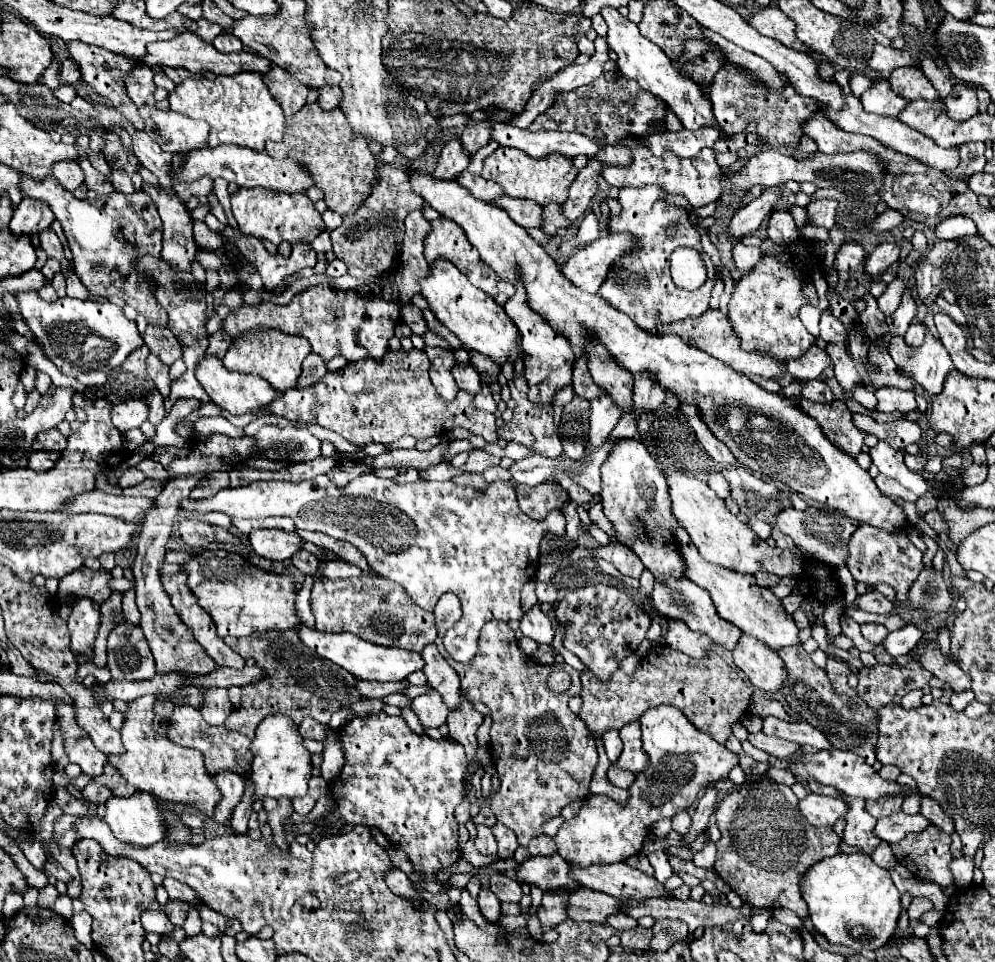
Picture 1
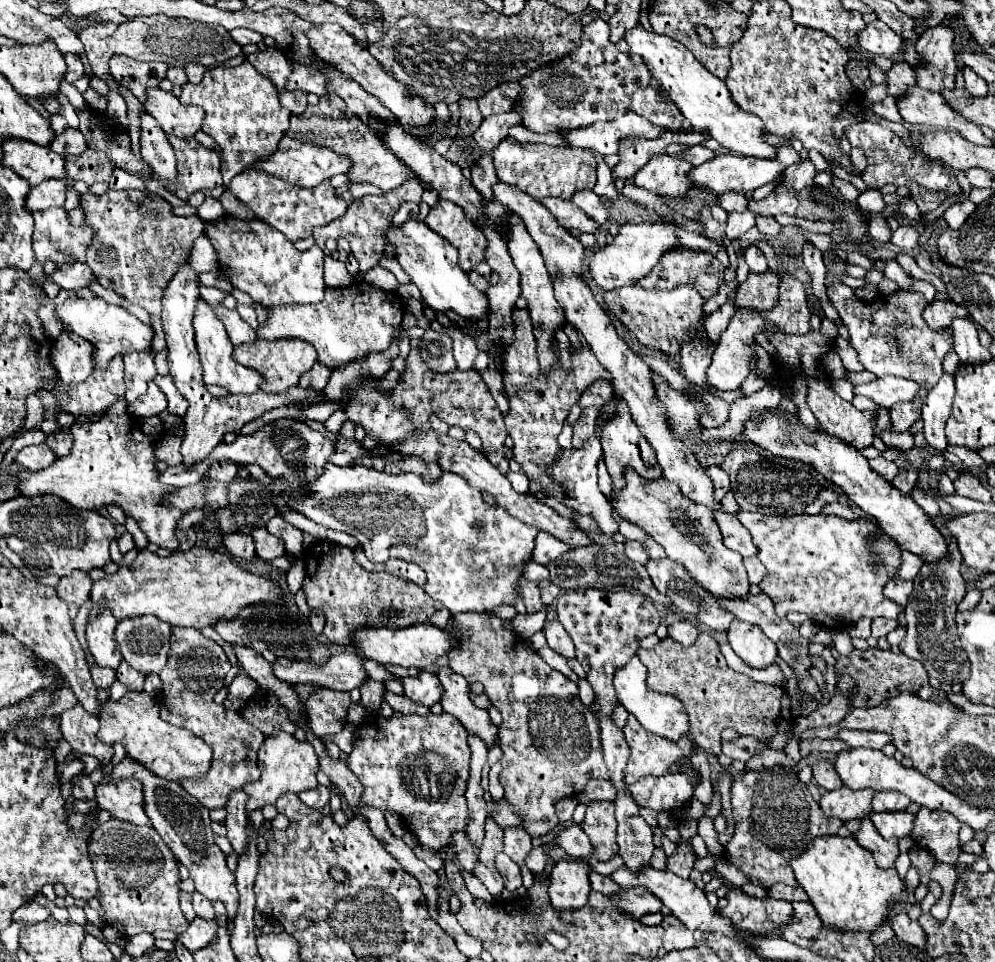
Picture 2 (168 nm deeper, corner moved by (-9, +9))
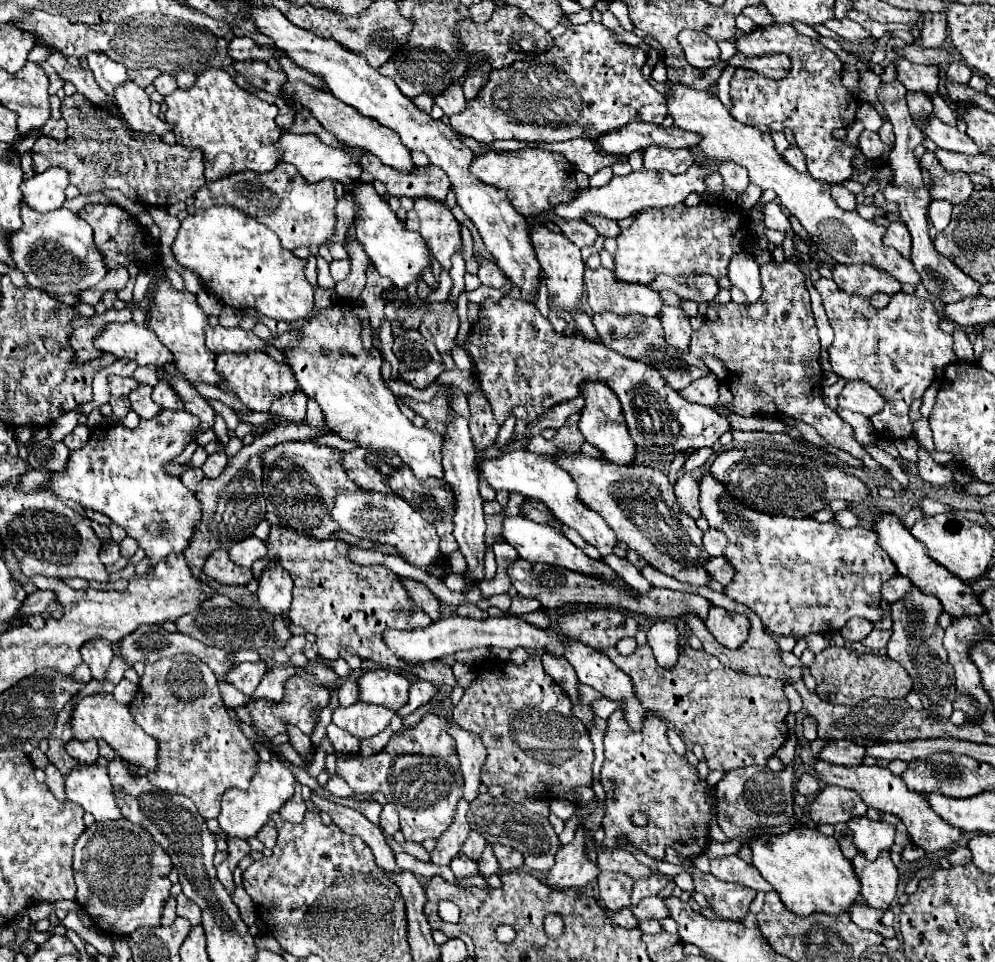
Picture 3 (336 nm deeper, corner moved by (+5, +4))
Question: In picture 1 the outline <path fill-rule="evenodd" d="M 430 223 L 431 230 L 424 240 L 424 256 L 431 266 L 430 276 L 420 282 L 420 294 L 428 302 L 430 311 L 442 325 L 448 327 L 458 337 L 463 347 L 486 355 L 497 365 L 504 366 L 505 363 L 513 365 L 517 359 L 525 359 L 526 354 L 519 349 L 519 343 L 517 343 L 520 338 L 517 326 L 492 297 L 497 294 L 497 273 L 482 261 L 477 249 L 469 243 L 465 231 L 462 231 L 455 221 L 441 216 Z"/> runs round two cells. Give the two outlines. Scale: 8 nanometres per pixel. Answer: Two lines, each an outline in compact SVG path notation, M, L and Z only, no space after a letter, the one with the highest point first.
M443 216L430 221L430 223L431 230L424 240L424 256L427 263L433 266L438 259L445 258L447 261L450 261L451 264L455 265L463 275L466 275L474 287L483 290L484 293L490 296L497 294L497 273L482 261L477 249L474 249L473 245L469 243L465 231L462 231L455 221L451 221Z
M445 258L431 266L430 276L420 282L420 294L424 297L435 317L455 334L461 345L486 355L499 366L525 359L519 349L520 333L501 305L483 290L474 287L466 275Z

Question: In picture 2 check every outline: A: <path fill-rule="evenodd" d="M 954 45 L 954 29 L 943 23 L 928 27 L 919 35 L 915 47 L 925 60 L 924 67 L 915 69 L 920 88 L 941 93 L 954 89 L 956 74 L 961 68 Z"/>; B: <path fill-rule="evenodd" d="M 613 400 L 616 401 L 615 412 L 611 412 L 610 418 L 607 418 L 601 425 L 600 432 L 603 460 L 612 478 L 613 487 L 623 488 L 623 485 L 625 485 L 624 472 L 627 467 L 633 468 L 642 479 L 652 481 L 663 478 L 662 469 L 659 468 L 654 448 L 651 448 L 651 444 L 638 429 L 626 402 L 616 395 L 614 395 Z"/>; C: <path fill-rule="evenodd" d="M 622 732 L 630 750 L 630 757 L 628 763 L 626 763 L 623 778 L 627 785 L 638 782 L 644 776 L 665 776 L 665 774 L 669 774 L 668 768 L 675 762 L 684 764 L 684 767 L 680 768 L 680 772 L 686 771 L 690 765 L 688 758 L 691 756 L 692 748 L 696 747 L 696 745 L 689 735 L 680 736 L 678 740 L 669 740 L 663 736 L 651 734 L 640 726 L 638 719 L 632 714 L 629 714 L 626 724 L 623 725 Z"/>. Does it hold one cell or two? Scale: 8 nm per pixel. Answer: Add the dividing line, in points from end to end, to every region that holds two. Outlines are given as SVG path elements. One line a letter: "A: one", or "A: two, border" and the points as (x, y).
A: one
B: one
C: one

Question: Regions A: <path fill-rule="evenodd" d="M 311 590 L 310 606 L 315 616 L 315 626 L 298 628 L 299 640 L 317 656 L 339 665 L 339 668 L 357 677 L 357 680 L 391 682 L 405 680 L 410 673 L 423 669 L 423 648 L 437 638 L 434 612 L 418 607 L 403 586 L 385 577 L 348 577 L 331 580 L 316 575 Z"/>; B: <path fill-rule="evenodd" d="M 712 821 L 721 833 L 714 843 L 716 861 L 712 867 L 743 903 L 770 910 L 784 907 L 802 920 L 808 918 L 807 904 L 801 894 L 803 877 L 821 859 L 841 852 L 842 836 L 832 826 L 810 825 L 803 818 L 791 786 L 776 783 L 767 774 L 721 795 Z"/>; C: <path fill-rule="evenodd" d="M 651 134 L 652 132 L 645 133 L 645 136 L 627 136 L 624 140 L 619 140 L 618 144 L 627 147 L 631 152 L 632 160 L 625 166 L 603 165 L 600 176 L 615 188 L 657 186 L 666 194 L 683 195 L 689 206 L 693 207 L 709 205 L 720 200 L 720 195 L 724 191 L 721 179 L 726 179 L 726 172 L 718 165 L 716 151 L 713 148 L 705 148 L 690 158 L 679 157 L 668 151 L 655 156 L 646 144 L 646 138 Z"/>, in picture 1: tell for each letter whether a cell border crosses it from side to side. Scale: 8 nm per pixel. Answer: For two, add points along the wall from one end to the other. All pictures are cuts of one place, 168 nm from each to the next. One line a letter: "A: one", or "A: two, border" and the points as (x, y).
A: two, border (313, 627), (328, 632), (352, 632), (373, 643), (411, 649), (420, 654)
B: one
C: one

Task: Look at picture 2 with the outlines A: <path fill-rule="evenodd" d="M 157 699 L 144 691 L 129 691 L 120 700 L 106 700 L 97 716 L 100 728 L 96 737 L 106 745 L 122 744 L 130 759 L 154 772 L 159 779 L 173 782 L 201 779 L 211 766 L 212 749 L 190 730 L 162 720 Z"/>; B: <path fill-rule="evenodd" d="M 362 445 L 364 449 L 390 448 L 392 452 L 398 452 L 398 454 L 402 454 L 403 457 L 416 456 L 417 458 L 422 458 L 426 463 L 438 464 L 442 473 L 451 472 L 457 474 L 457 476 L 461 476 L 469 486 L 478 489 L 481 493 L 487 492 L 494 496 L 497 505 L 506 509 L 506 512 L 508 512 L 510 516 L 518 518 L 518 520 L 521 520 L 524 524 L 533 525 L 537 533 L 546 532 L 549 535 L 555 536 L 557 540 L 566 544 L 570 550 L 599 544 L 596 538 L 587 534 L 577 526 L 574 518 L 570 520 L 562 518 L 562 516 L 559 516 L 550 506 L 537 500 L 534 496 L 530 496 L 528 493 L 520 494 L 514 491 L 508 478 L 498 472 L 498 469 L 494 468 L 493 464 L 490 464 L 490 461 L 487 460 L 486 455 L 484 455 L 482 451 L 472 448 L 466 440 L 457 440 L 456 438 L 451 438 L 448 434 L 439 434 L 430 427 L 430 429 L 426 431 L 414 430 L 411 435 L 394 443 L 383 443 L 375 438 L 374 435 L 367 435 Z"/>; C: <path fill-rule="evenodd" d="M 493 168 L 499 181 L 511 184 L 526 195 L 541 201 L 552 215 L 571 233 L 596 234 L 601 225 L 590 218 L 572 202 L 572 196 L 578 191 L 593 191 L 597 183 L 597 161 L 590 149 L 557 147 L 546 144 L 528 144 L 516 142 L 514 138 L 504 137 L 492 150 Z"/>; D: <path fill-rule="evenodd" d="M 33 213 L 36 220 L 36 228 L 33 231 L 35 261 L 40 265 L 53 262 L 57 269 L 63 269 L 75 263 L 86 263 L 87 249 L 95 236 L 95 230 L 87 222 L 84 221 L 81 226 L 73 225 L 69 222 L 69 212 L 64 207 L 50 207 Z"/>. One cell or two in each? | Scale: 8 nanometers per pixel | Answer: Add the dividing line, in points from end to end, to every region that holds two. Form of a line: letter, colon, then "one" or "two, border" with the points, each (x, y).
A: one
B: one
C: two, border (570, 199), (549, 196), (540, 200)
D: one

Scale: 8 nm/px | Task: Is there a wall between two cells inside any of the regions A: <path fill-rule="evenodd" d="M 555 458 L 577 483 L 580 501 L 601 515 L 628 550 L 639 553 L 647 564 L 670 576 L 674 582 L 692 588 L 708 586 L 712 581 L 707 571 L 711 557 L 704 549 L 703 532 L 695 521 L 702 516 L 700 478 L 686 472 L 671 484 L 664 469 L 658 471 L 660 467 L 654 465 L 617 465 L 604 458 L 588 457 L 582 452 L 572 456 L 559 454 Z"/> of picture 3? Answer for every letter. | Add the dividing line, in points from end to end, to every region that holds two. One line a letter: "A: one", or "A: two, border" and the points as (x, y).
A: two, border (673, 484), (673, 492), (679, 506), (694, 520)

